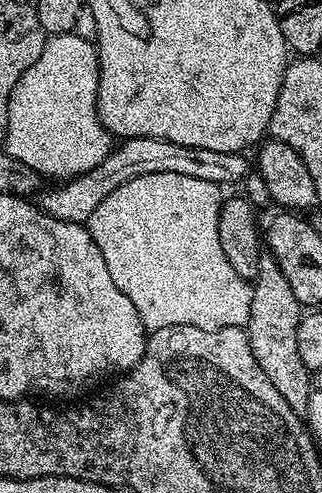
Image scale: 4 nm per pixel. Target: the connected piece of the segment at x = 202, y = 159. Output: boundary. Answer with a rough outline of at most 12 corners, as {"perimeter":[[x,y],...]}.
{"perimeter":[[129,136],[93,170],[48,187],[37,203],[86,225],[133,178],[164,172],[239,186],[241,152]]}

